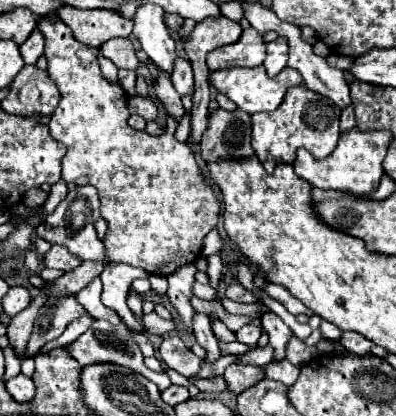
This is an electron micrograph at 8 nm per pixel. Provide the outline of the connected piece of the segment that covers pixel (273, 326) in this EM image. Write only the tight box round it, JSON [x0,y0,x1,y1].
[261,313,291,359]

